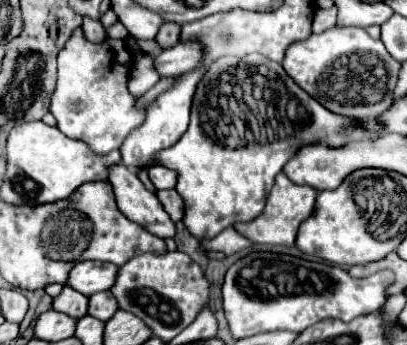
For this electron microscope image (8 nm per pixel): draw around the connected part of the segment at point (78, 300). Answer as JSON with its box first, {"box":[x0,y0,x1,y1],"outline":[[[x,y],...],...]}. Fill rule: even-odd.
{"box":[52,286,88,318],"outline":[[[64,286],[62,292],[56,298],[52,298],[52,310],[56,310],[56,312],[62,312],[62,310],[84,310],[84,312],[66,312],[72,318],[84,316],[86,308],[88,308],[88,298],[80,296],[80,292],[72,290],[70,286]]]}

